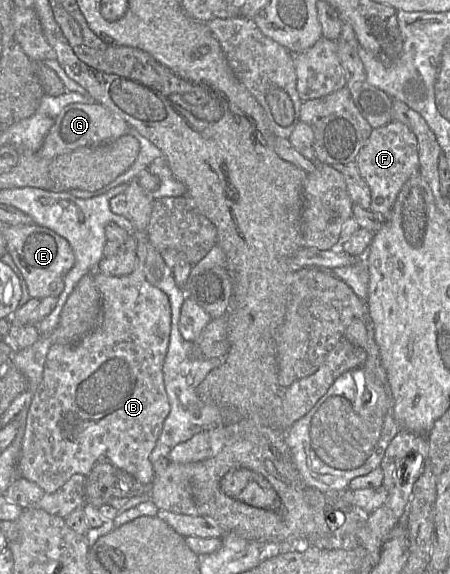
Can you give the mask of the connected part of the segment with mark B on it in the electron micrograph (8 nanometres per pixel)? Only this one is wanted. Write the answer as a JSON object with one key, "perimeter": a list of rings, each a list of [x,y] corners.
{"perimeter":[[[138,262],[134,270],[125,276],[110,276],[96,271],[93,278],[102,299],[102,315],[99,324],[79,341],[73,344],[53,343],[47,353],[42,381],[34,391],[26,416],[21,451],[16,468],[18,477],[37,484],[47,493],[56,492],[71,476],[87,476],[99,462],[110,462],[128,472],[143,485],[150,485],[154,479],[153,465],[149,455],[161,432],[164,420],[170,412],[170,405],[163,381],[163,364],[166,357],[171,332],[171,305],[168,296],[152,286],[146,279],[143,266]]]}

